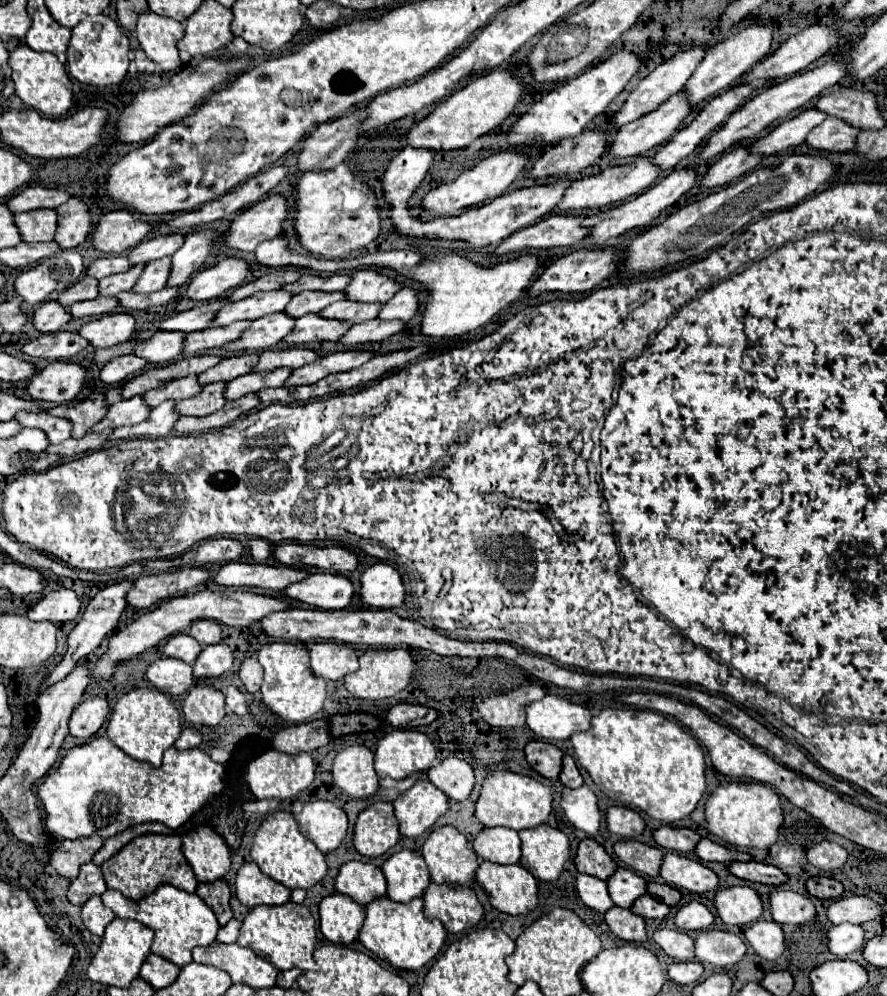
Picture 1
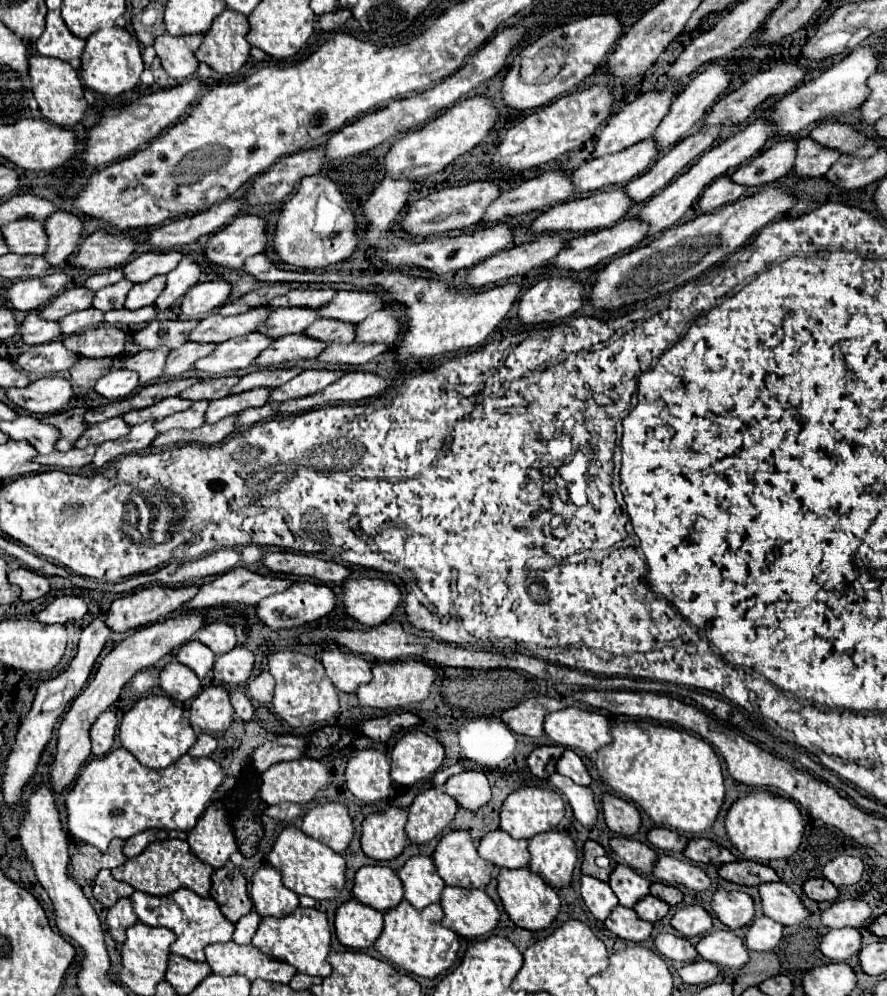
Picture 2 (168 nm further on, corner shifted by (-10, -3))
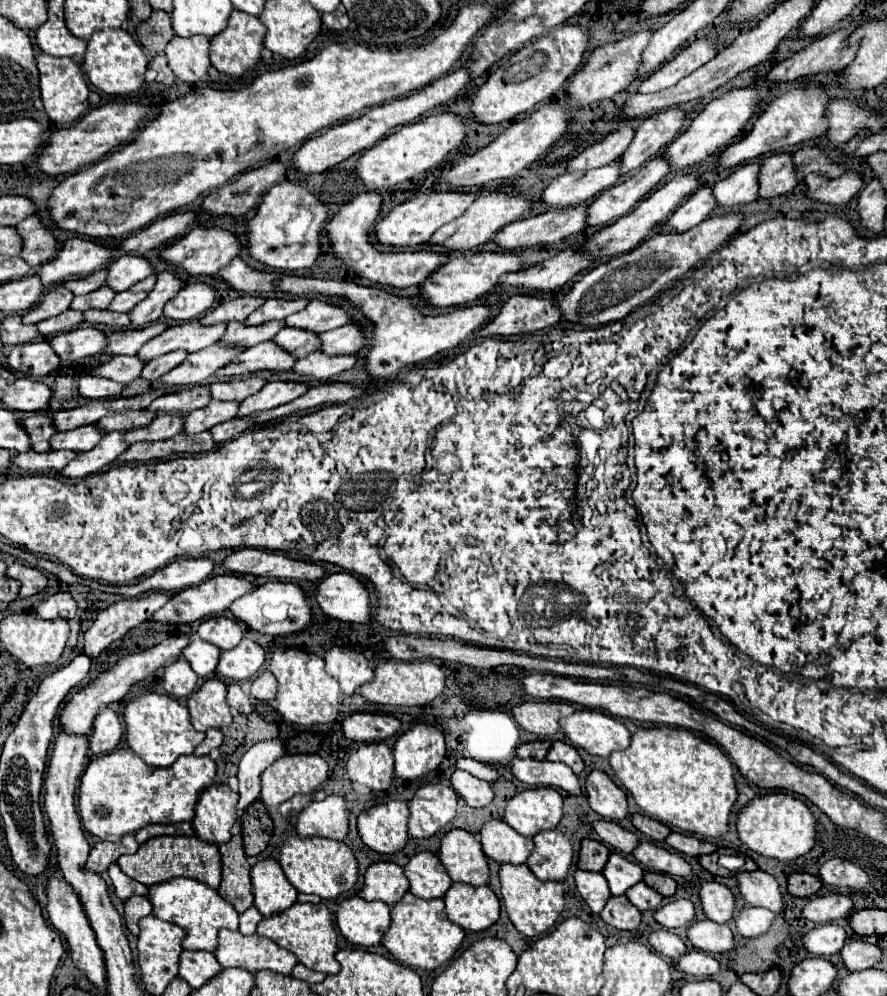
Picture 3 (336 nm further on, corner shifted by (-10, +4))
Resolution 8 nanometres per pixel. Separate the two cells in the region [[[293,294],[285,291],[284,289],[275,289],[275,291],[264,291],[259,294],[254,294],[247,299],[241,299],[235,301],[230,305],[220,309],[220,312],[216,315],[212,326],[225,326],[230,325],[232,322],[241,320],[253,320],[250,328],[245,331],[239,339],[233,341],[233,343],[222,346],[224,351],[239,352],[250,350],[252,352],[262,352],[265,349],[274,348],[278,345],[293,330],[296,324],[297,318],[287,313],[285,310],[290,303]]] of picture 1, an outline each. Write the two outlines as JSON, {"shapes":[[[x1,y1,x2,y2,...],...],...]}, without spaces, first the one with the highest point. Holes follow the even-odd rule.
{"shapes":[[[282,288,275,289,275,291,259,292,259,294,235,301,220,309,212,326,225,326,236,321,260,319,265,315,284,311,292,297,292,293]],[[286,310,265,315,253,320,250,328,239,339,222,346,222,349,230,353,245,350,262,352,265,349,274,348,293,330,296,320,297,318]]]}

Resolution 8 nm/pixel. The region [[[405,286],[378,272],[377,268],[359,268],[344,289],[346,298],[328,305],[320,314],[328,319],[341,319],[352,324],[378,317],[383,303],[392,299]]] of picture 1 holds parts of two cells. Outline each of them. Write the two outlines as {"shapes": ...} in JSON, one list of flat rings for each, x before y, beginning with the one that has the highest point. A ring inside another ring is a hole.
{"shapes":[[[359,268,352,282,344,289,346,298,364,303,386,303,405,286,396,279,378,272,377,268]],[[347,298,328,305,320,314,328,319,341,319,357,324,378,317,382,306,380,302,364,303]]]}

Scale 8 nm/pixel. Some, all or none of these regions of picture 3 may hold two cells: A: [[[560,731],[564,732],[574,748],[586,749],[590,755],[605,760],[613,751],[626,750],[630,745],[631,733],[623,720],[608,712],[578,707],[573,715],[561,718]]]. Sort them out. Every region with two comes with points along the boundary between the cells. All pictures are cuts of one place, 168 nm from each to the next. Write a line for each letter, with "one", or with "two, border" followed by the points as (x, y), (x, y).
A: one

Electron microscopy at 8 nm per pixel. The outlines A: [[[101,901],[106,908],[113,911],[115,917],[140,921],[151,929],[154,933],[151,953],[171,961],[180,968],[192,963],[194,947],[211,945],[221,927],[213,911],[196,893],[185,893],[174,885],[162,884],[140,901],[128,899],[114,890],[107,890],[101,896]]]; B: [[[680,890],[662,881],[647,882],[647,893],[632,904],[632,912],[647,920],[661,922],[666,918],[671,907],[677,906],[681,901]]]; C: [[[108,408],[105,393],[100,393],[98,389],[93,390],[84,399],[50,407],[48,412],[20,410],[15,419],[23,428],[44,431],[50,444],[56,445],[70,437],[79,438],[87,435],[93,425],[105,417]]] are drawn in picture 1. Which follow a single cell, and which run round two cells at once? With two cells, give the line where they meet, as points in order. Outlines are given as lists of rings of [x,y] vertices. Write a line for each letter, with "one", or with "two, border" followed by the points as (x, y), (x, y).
A: one
B: two, border (647, 893), (665, 902), (670, 907)
C: two, border (46, 412), (67, 418), (72, 423), (71, 436)

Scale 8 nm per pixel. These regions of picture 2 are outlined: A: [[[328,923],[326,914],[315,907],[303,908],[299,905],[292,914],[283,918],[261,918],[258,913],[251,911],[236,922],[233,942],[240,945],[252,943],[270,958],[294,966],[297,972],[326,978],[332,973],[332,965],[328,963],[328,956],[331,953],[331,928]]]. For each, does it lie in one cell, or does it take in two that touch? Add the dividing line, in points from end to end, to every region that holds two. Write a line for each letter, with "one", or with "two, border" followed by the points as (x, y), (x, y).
A: two, border (261, 918), (253, 933), (251, 942)

